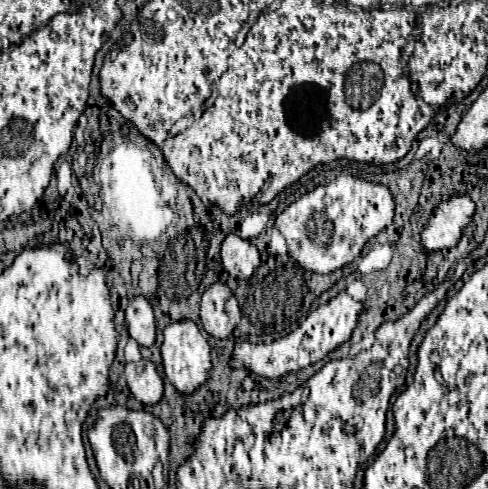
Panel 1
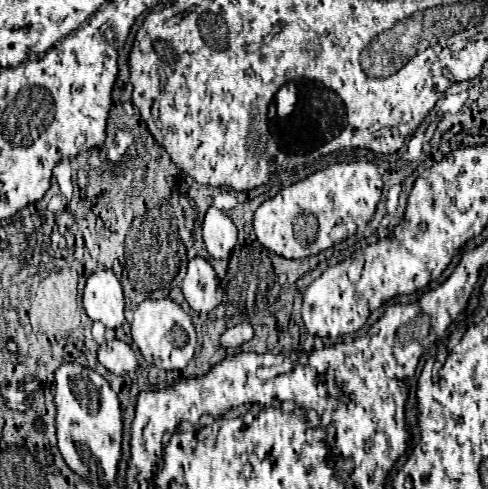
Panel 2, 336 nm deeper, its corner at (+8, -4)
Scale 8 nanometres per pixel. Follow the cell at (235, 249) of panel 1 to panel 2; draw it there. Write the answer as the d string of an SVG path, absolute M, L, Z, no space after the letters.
M210 206L204 218L204 242L212 258L228 258L230 250L236 246L238 230L226 212Z

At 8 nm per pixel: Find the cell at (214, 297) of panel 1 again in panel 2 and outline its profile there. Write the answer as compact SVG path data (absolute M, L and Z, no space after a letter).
M192 258L186 268L182 282L182 292L186 302L198 314L208 314L222 302L224 290L220 288L218 276L206 258Z

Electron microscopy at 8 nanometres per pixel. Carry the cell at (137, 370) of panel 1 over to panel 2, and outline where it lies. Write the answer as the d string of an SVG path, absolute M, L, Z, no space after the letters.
M118 338L106 340L100 344L98 360L104 368L108 368L114 374L130 374L138 368L138 362L136 362L132 348Z

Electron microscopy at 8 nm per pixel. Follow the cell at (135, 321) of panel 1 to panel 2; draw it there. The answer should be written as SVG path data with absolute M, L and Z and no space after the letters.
M94 270L82 290L82 306L92 320L102 322L106 328L120 328L124 324L124 294L122 284L112 270Z

